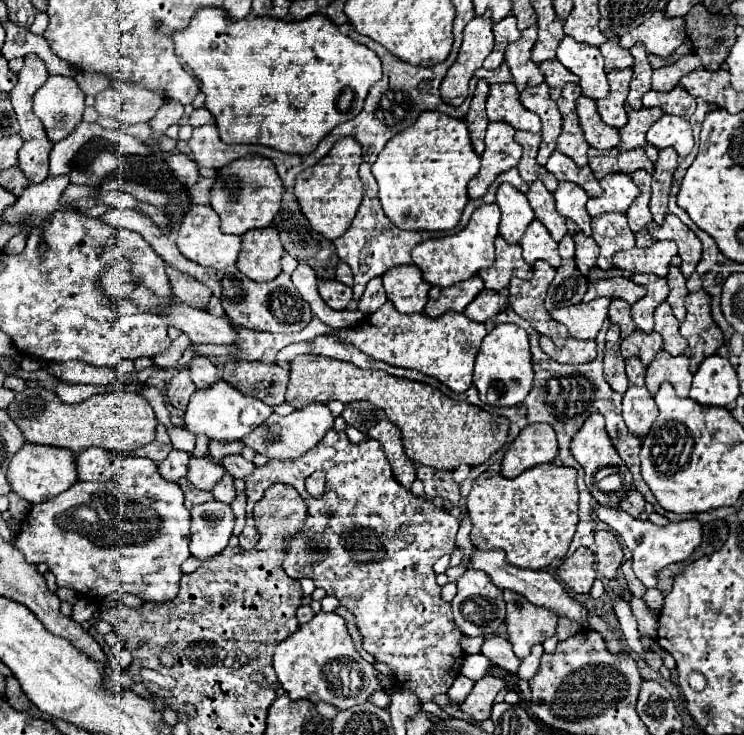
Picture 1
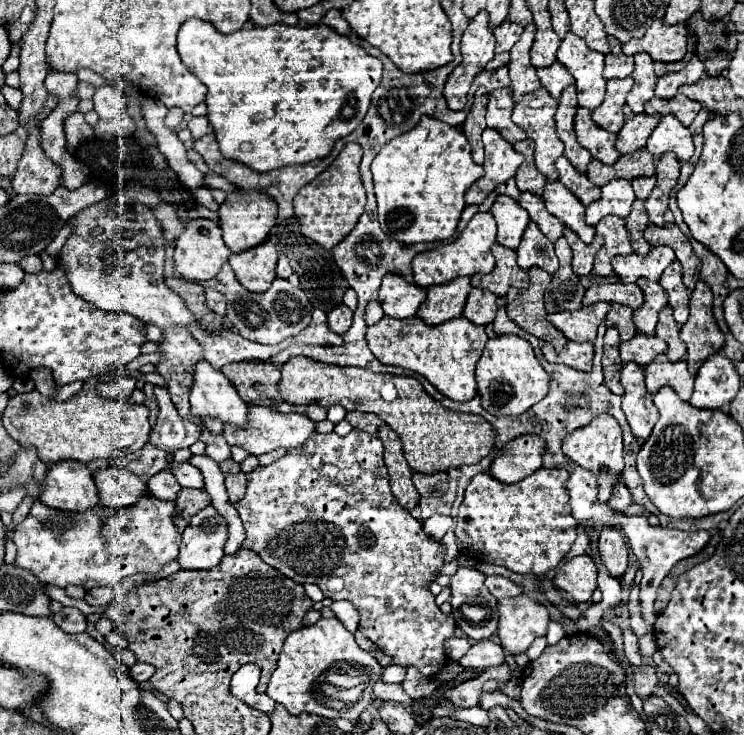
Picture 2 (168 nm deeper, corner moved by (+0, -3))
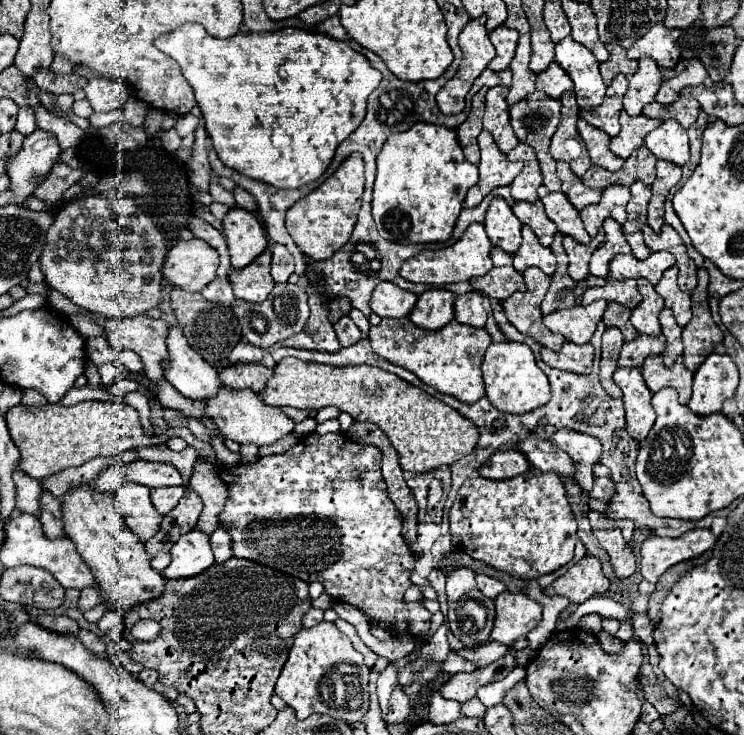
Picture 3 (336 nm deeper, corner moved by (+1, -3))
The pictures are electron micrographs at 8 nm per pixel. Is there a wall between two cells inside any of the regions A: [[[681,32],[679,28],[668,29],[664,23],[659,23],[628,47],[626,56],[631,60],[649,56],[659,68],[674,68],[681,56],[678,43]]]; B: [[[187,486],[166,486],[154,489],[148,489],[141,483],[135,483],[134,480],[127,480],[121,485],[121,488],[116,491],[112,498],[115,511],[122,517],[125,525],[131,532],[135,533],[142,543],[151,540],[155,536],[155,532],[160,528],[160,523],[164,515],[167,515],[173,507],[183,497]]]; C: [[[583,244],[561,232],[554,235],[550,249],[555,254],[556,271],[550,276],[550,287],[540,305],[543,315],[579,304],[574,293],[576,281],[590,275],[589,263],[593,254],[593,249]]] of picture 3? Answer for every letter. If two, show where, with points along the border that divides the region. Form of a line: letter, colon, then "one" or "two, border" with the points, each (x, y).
A: one
B: two, border (150, 489), (149, 497), (152, 505), (162, 516)
C: two, border (564, 236), (561, 241), (568, 258), (567, 271), (575, 281)

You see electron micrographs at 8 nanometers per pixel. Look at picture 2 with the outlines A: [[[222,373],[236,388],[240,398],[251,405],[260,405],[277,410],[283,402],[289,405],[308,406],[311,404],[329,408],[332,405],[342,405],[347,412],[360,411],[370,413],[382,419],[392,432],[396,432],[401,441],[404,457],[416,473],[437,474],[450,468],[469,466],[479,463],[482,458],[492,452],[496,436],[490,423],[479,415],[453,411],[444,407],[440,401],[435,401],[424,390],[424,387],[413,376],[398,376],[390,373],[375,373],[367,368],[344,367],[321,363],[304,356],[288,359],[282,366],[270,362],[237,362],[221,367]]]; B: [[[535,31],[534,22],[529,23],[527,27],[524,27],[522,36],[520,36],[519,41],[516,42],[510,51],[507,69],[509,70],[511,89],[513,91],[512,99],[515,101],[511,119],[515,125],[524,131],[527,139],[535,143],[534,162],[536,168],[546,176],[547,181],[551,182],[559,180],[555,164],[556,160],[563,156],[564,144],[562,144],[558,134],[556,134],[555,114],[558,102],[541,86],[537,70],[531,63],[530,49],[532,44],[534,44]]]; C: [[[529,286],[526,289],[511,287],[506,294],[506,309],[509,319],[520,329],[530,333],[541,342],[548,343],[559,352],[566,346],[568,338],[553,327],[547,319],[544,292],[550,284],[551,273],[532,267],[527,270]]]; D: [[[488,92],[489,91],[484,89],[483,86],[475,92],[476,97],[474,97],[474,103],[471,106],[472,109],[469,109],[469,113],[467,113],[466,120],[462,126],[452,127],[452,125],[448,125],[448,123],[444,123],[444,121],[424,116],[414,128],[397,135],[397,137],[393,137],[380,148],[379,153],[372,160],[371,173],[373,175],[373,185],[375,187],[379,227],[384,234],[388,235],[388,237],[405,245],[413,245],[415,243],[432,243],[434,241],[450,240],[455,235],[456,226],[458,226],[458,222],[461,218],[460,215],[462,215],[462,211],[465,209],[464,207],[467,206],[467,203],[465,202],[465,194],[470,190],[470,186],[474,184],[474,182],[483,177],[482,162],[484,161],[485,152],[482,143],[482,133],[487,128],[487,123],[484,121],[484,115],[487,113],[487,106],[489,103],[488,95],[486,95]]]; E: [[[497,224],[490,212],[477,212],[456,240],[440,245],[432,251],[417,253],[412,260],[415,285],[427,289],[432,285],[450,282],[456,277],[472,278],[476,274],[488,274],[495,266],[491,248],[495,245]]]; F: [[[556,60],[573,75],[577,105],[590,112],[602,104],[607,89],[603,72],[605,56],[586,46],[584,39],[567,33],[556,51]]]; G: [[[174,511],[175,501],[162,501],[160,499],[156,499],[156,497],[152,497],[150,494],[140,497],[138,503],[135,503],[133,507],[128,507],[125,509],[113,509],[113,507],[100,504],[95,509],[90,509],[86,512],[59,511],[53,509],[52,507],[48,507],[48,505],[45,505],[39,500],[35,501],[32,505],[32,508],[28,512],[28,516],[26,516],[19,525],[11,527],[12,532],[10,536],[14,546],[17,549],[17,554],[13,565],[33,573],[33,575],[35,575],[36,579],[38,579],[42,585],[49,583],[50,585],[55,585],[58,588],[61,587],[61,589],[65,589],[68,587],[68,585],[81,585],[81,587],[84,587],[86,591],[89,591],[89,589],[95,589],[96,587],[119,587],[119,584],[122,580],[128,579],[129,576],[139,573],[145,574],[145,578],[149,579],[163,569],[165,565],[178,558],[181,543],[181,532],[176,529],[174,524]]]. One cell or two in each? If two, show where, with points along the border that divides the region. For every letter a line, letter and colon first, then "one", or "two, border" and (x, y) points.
A: two, border (280, 367), (277, 391), (283, 401)
B: two, border (541, 87), (528, 92), (515, 103)
C: one
D: two, border (460, 126), (468, 141), (471, 158), (481, 166)
E: one
F: one
G: one

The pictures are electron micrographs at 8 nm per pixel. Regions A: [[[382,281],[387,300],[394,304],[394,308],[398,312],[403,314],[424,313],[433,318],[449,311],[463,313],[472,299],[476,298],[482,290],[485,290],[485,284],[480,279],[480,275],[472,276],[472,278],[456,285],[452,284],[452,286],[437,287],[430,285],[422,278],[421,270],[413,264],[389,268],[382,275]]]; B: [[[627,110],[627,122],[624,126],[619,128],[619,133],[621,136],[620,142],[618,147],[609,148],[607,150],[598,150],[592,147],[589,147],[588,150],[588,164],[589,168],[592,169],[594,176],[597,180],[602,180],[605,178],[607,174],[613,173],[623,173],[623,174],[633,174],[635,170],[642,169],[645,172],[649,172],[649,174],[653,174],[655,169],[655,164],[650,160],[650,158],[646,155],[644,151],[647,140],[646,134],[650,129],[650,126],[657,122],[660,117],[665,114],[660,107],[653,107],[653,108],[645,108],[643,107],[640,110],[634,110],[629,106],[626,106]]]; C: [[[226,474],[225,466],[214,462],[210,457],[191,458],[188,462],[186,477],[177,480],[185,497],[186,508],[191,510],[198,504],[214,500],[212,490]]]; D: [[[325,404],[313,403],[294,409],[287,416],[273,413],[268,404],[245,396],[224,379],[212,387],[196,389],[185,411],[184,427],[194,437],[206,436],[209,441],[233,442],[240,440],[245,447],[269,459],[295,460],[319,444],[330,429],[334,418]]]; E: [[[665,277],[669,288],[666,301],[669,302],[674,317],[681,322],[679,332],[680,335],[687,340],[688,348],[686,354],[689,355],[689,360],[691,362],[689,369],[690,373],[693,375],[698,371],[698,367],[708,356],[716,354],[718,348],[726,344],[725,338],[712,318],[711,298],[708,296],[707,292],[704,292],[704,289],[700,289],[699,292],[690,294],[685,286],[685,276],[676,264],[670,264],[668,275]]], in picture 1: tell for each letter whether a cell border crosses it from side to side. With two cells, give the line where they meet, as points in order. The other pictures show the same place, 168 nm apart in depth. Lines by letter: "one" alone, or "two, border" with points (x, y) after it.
A: two, border (431, 285), (427, 299), (423, 312)
B: two, border (616, 147), (623, 150), (636, 147), (643, 148)
C: two, border (184, 477), (196, 488), (211, 491)
D: two, border (273, 413), (252, 429), (241, 441)
E: two, border (688, 292), (684, 299), (685, 316), (681, 323)

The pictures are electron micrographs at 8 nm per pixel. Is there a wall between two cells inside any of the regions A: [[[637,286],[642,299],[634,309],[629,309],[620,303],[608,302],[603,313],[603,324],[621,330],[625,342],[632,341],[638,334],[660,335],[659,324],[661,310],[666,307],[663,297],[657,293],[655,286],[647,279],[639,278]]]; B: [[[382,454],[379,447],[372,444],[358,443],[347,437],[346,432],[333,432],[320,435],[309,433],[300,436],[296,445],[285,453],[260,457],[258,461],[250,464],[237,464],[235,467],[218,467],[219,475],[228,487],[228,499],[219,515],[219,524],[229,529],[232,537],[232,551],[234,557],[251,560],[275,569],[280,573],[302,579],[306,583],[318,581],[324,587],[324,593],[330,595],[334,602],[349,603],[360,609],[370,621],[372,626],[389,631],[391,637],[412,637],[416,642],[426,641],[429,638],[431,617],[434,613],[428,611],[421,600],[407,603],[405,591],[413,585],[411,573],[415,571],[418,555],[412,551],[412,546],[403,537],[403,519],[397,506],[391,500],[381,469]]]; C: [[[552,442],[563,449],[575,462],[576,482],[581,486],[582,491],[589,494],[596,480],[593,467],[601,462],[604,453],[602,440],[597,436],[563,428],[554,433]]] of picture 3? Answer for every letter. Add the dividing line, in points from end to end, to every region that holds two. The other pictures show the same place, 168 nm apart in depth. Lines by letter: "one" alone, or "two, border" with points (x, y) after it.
A: two, border (632, 309), (629, 322), (638, 333)
B: one
C: one

